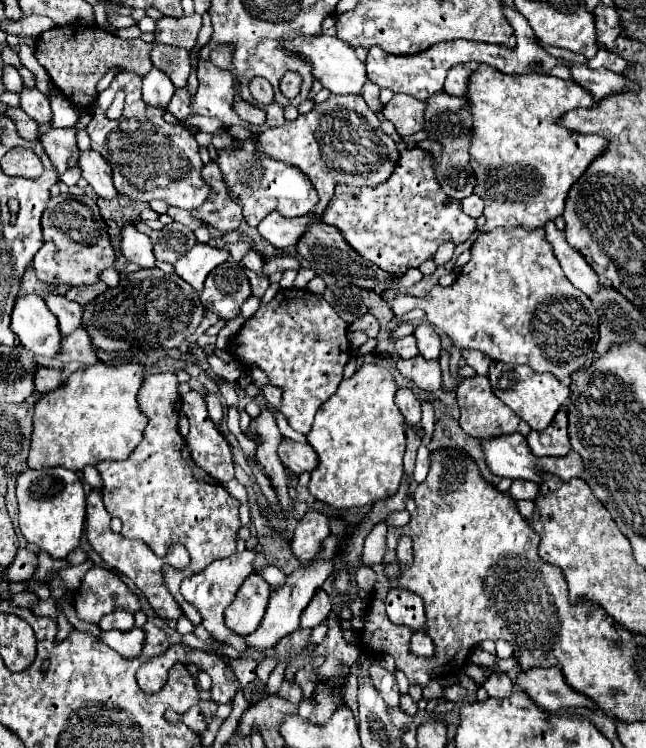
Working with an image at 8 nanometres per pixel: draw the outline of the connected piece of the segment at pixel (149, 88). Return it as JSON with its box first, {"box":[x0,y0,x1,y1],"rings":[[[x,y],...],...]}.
{"box":[143,68,175,108],"rings":[[[153,68],[145,78],[143,78],[143,98],[145,104],[153,108],[165,108],[175,94],[173,82],[157,68]]]}

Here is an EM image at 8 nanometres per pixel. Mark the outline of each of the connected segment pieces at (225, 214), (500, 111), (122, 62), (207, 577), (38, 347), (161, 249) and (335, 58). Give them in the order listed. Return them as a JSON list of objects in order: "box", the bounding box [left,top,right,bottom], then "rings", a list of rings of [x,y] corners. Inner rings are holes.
[{"box":[191,162,243,234],"rings":[[[209,162],[203,168],[203,180],[207,184],[211,184],[213,192],[207,198],[207,202],[203,206],[199,206],[197,210],[193,210],[191,214],[195,218],[211,224],[213,228],[217,228],[223,234],[237,230],[243,220],[243,210],[237,204],[237,200],[231,198],[229,188],[225,186],[225,178],[221,176],[221,170],[215,162]]]},{"box":[467,64,607,235],"rings":[[[481,64],[469,78],[469,90],[467,98],[471,102],[471,114],[473,114],[473,144],[471,144],[471,166],[477,174],[475,194],[483,198],[485,202],[485,222],[480,235],[491,232],[493,228],[515,228],[525,226],[529,230],[537,226],[545,226],[547,220],[555,220],[563,214],[565,198],[581,176],[585,172],[585,166],[597,158],[597,154],[603,154],[607,150],[607,140],[597,134],[579,134],[573,130],[567,130],[559,124],[563,114],[567,114],[573,108],[589,108],[593,106],[593,96],[583,88],[575,86],[575,82],[565,82],[555,76],[547,74],[503,74],[491,66]]]},{"box":[35,26,151,112],"rings":[[[55,26],[41,34],[37,40],[35,56],[39,64],[49,72],[53,84],[65,94],[65,98],[81,108],[83,112],[95,112],[97,108],[97,82],[111,70],[119,68],[119,72],[135,72],[145,76],[151,68],[151,42],[143,40],[121,40],[113,32],[107,32],[97,26]],[[91,32],[91,36],[87,36]]]},{"box":[181,550,255,652],"rings":[[[245,550],[241,554],[233,554],[229,558],[221,558],[221,560],[213,562],[203,572],[197,572],[197,574],[185,578],[183,584],[181,584],[181,594],[187,598],[189,604],[193,604],[199,610],[199,614],[203,616],[203,626],[207,628],[207,632],[213,638],[217,638],[219,642],[229,644],[229,646],[233,646],[239,652],[243,652],[247,648],[245,646],[245,638],[239,636],[239,634],[233,634],[225,626],[223,616],[225,616],[225,608],[233,602],[233,598],[235,598],[241,582],[245,582],[245,578],[253,572],[253,562],[255,562],[255,554],[251,550]]]},{"box":[11,296,61,358],"rings":[[[19,296],[11,314],[11,330],[35,356],[57,358],[61,352],[61,332],[57,318],[39,296]]]},{"box":[137,222,197,264],"rings":[[[141,222],[137,228],[153,240],[153,252],[155,252],[157,260],[161,260],[161,262],[175,264],[181,256],[185,256],[197,244],[195,234],[179,222],[173,222],[173,224],[165,226],[163,230],[151,230]]]},{"box":[285,36,367,94],"rings":[[[315,36],[315,38],[297,38],[293,42],[285,44],[287,50],[299,52],[305,60],[313,64],[313,76],[323,82],[323,88],[327,88],[333,94],[361,94],[363,84],[367,82],[365,64],[355,56],[353,48],[347,42],[341,42],[333,36]]]}]

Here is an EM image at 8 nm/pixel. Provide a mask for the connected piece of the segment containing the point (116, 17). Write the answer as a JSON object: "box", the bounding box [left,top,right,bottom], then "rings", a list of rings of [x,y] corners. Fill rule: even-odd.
{"box":[109,14,137,28],"rings":[[[109,14],[109,22],[113,24],[113,28],[129,28],[129,26],[135,26],[137,22],[129,16],[129,14]]]}

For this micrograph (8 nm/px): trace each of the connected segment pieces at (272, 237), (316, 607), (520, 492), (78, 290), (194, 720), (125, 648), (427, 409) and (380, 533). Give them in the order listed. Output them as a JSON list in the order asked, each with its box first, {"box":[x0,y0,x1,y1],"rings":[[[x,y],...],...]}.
[{"box":[257,212,321,248],"rings":[[[273,212],[261,220],[257,230],[275,248],[289,248],[297,246],[297,238],[301,238],[301,234],[305,234],[305,230],[309,230],[315,220],[321,220],[321,216],[309,214],[309,218],[283,218],[281,214]]]},{"box":[301,590,333,628],"rings":[[[317,590],[317,594],[313,596],[313,602],[309,602],[309,606],[305,608],[305,614],[301,614],[301,628],[315,628],[319,624],[323,624],[323,620],[329,616],[333,604],[331,598],[327,596],[325,590]]]},{"box":[509,480,539,500],"rings":[[[515,480],[509,488],[509,494],[515,500],[533,500],[533,498],[537,498],[537,490],[539,490],[539,484],[535,484],[535,482]]]},{"box":[67,282,107,306],"rings":[[[95,282],[91,286],[73,286],[67,290],[67,298],[81,306],[87,306],[89,302],[93,302],[93,298],[97,298],[97,294],[103,294],[105,290],[107,290],[107,284],[103,282]]]},{"box":[187,706,207,732],"rings":[[[193,706],[189,712],[187,712],[187,726],[193,730],[193,732],[203,732],[207,728],[207,722],[199,710],[199,706]]]},{"box":[101,628,145,658],"rings":[[[131,628],[129,632],[103,632],[101,634],[101,640],[117,650],[123,658],[137,658],[139,652],[143,650],[143,644],[145,644],[145,632],[141,628]]]},{"box":[419,400,435,438],"rings":[[[421,400],[421,406],[423,406],[423,416],[421,416],[419,426],[421,426],[421,428],[425,430],[425,434],[431,438],[433,435],[433,424],[435,424],[435,410],[433,410],[431,400]]]},{"box":[363,524,387,566],"rings":[[[377,524],[369,536],[365,538],[365,550],[363,550],[363,564],[373,566],[373,564],[381,564],[383,556],[385,556],[385,544],[387,544],[387,524]]]}]

